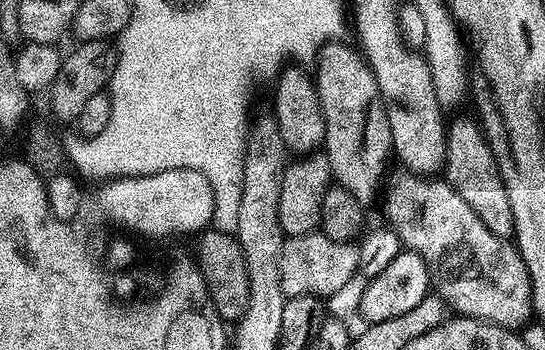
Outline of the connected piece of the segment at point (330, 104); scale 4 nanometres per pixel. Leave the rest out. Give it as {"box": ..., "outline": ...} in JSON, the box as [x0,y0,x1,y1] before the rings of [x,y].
{"box":[314,40,392,204],"outline":[[[336,40],[328,42],[319,49],[317,63],[319,62],[319,74],[314,75],[315,86],[319,90],[321,108],[325,116],[325,140],[322,149],[327,155],[331,165],[332,179],[338,185],[343,186],[357,200],[364,204],[370,204],[379,190],[379,181],[387,170],[387,161],[392,161],[391,133],[389,132],[389,120],[385,112],[383,97],[379,94],[375,74],[367,64],[358,49],[346,46],[346,41]]]}

